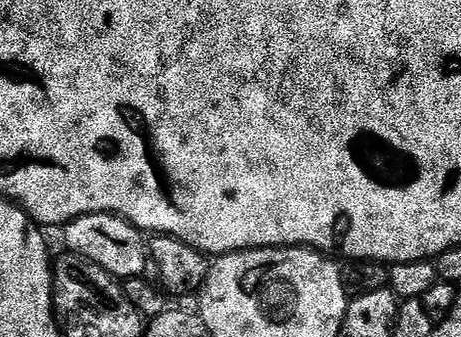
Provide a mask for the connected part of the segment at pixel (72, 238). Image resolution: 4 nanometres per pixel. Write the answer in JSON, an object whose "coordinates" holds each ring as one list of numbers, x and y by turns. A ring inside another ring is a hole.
{"coordinates":[[106,211,82,215,66,224,65,231,67,231,66,250,70,254,95,263,101,270,115,276,116,280,134,279,145,269,145,261,149,256,148,240,144,232,119,215]]}

